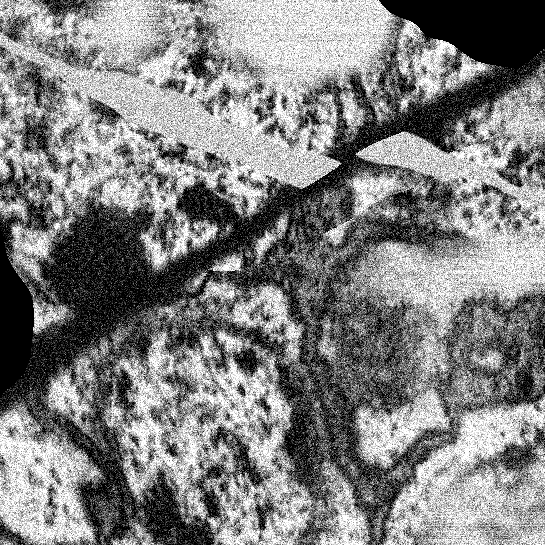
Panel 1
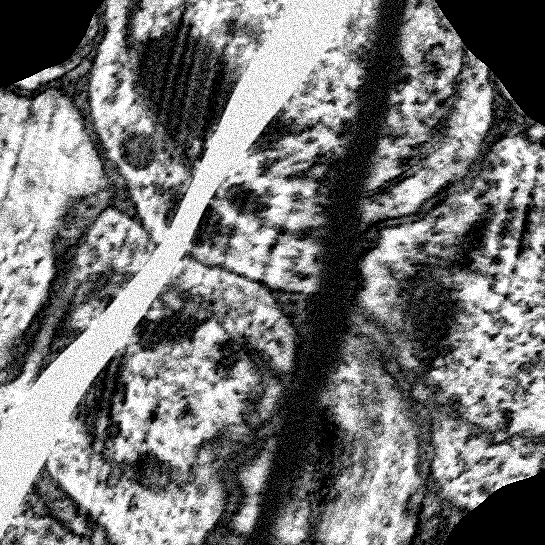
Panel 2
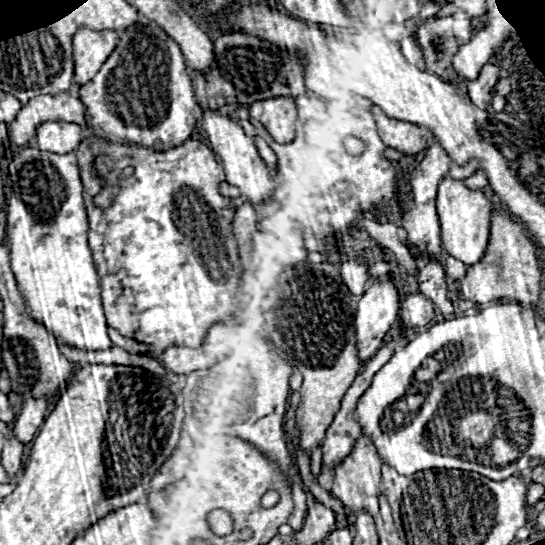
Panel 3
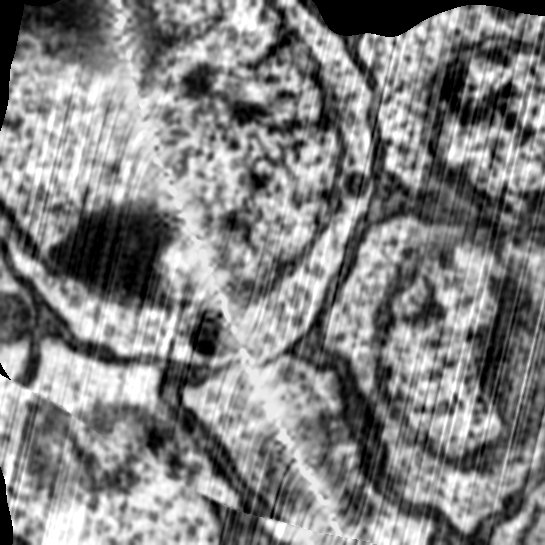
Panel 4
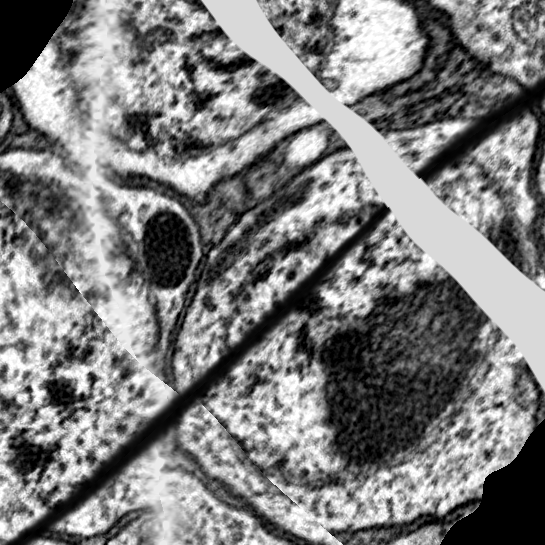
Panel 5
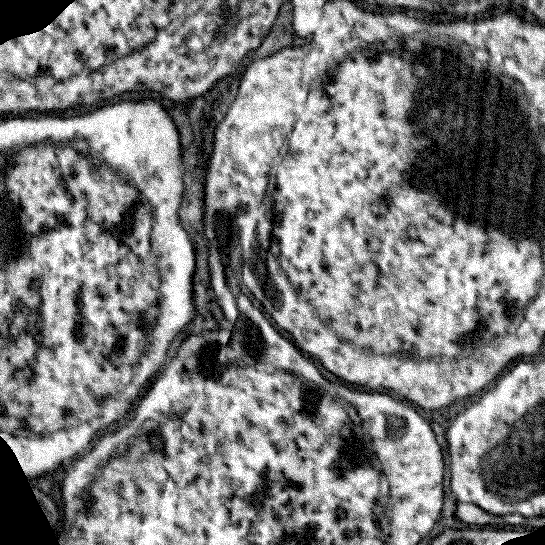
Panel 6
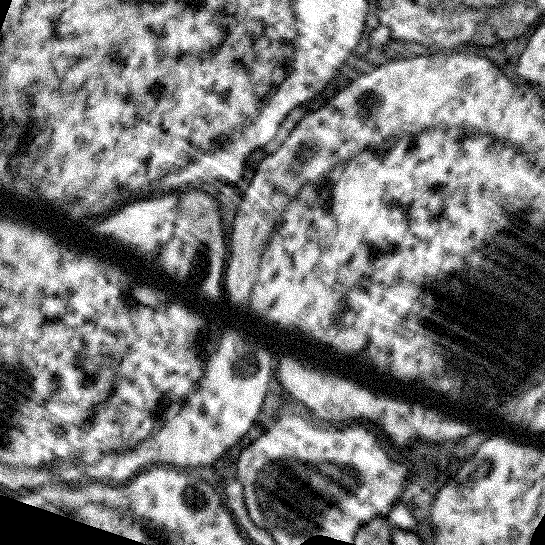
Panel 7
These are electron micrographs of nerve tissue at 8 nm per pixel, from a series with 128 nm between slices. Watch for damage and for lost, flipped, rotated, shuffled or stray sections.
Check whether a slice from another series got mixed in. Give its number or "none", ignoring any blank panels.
3

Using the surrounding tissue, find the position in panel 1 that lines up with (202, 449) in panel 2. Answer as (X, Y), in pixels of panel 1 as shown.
(284, 470)

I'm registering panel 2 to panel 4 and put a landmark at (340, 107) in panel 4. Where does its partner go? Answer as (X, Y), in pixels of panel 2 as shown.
(424, 169)

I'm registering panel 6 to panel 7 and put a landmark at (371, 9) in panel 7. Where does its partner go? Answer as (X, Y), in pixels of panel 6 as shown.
(165, 96)

